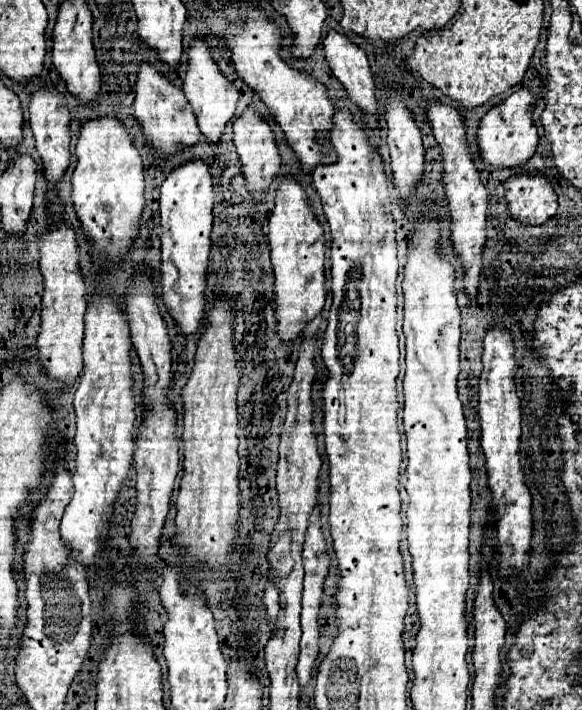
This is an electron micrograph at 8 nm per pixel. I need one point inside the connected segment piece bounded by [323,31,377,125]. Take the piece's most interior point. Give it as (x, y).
(347, 61)

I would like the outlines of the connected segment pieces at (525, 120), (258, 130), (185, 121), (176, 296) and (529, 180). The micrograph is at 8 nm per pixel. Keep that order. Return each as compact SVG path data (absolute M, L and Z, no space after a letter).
M519 89L513 95L509 95L503 103L493 105L487 115L481 119L479 131L477 131L477 143L481 151L481 159L495 167L517 167L523 165L527 159L533 157L539 135L537 125L533 121L535 111L535 95L529 89Z
M249 105L243 111L243 115L233 121L233 143L235 143L239 159L241 159L241 169L243 169L243 175L247 179L247 189L251 191L253 201L261 201L263 191L271 185L273 177L279 173L281 157L277 151L275 133L273 133L271 125L265 121L265 117L261 117L261 113L257 111L255 105Z
M141 61L135 81L135 101L133 101L133 117L139 119L143 133L147 137L147 143L155 147L159 155L171 155L179 147L195 145L201 139L201 131L197 125L197 115L187 101L181 87L177 87L173 81L169 81L163 73L157 71L155 65Z
M191 159L173 169L161 185L161 281L163 301L181 333L195 333L205 311L205 275L209 261L209 235L213 223L213 177L203 159Z
M545 173L511 175L505 181L505 199L511 217L523 225L541 225L557 211L557 193Z

